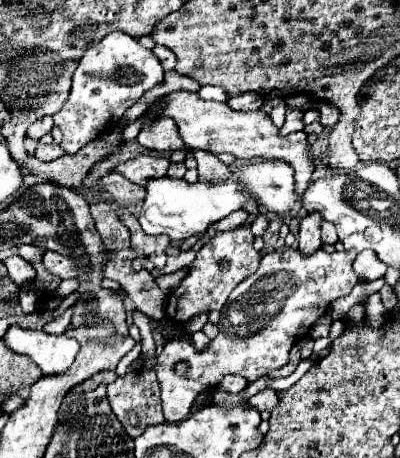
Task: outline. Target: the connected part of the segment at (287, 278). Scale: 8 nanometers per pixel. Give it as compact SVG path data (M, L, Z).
M284 248L272 254L266 254L260 262L260 268L254 272L254 276L248 276L232 290L228 304L220 314L220 328L218 328L220 332L204 350L196 350L190 340L170 340L164 346L164 350L156 356L156 370L158 370L162 408L164 408L166 420L168 422L184 420L190 414L190 408L196 396L208 388L218 386L226 374L238 374L238 376L244 376L248 382L254 382L260 376L266 376L268 372L288 364L288 354L294 342L300 336L306 336L310 332L314 322L326 314L332 300L346 296L356 286L358 278L352 270L354 258L356 258L354 250L328 254L322 248L306 258L294 248Z

